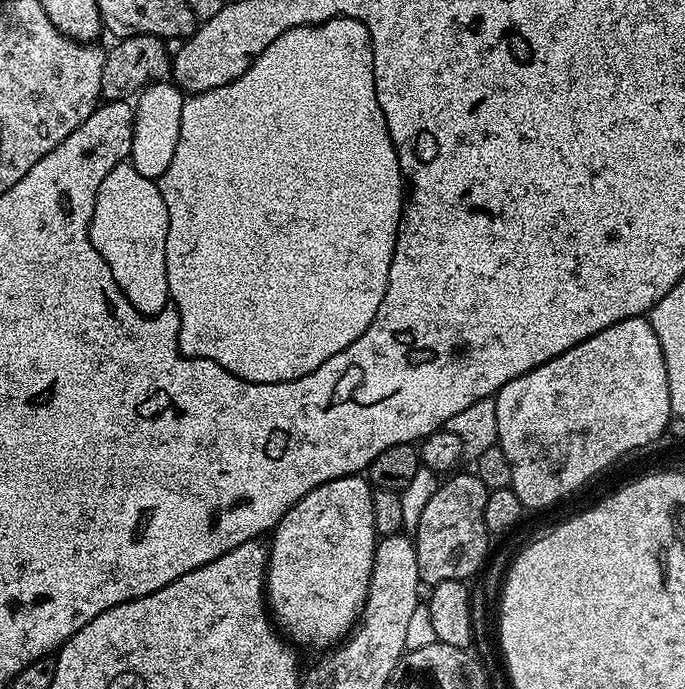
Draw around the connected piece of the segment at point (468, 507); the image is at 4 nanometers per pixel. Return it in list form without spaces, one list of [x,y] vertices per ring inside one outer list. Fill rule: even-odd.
[[[464,471],[449,475],[445,484],[437,486],[436,493],[425,502],[416,520],[414,539],[418,554],[418,574],[428,586],[451,580],[471,581],[471,576],[480,567],[485,567],[490,556],[490,533],[484,521],[486,498],[490,490],[471,471]]]

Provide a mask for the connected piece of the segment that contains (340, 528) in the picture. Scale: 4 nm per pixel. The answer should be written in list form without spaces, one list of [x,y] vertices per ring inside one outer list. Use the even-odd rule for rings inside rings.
[[[363,475],[334,478],[310,490],[310,494],[303,496],[276,523],[268,549],[266,603],[275,623],[293,645],[309,644],[312,648],[328,650],[355,628],[368,597],[378,543],[374,526],[373,491],[373,485]]]

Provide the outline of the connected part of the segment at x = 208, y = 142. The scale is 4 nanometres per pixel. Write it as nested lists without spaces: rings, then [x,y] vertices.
[[[336,16],[321,24],[291,28],[286,34],[278,34],[278,38],[274,38],[274,42],[270,42],[270,46],[266,46],[234,82],[189,95],[182,106],[174,158],[158,179],[158,185],[169,211],[166,282],[171,307],[180,319],[178,346],[183,356],[218,362],[218,366],[251,384],[277,384],[297,380],[318,370],[322,362],[346,350],[350,342],[358,342],[358,338],[366,334],[366,326],[374,322],[378,306],[382,306],[396,235],[400,233],[406,211],[406,181],[382,106],[378,106],[374,54],[366,26],[349,16]]]

